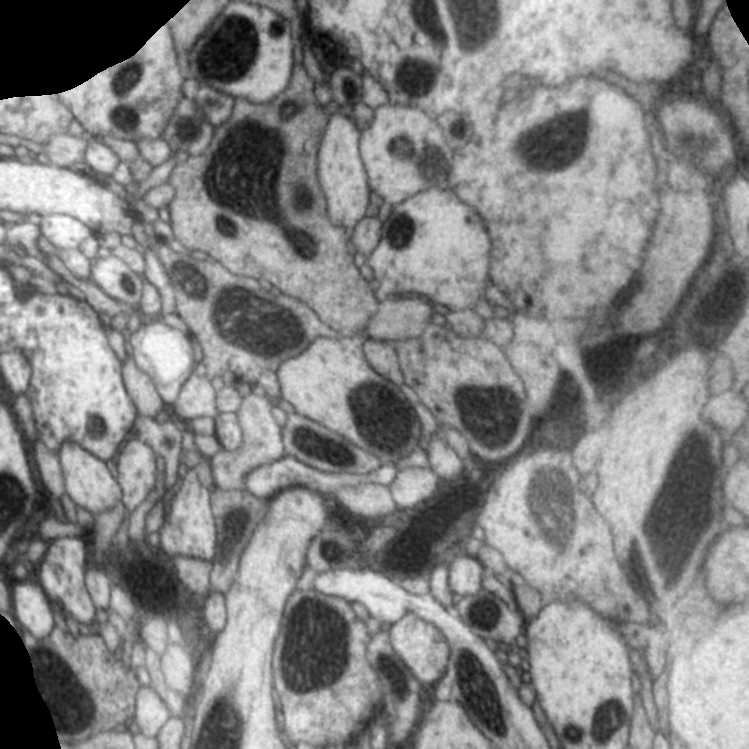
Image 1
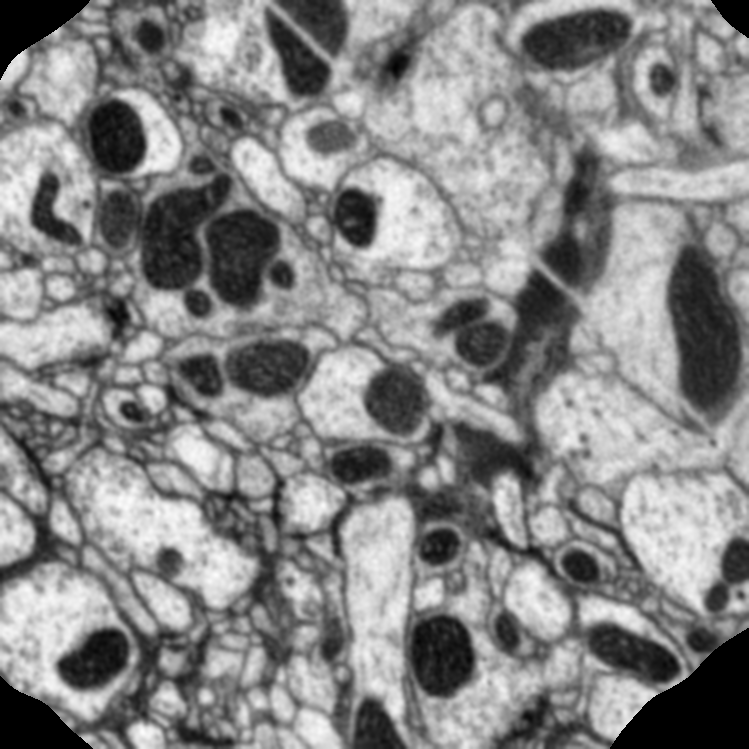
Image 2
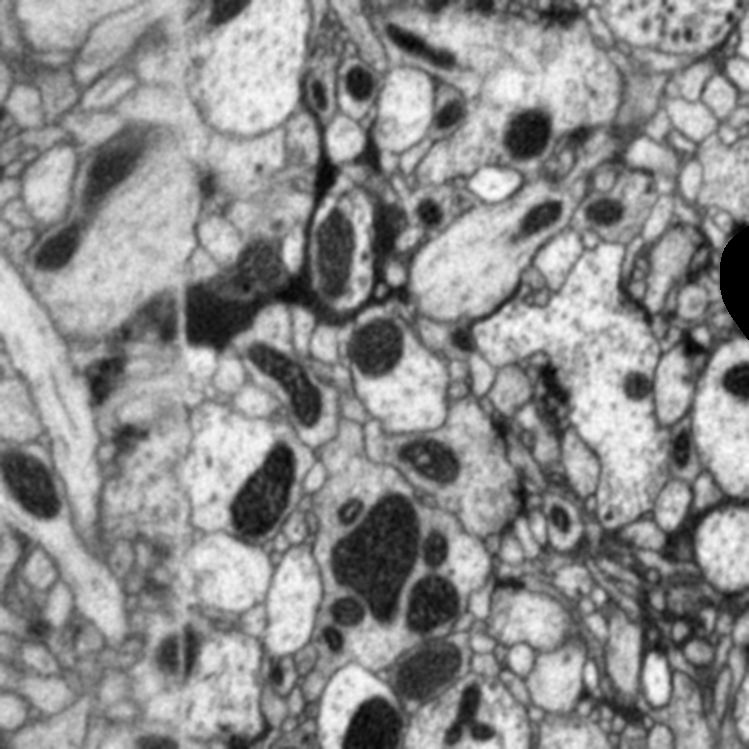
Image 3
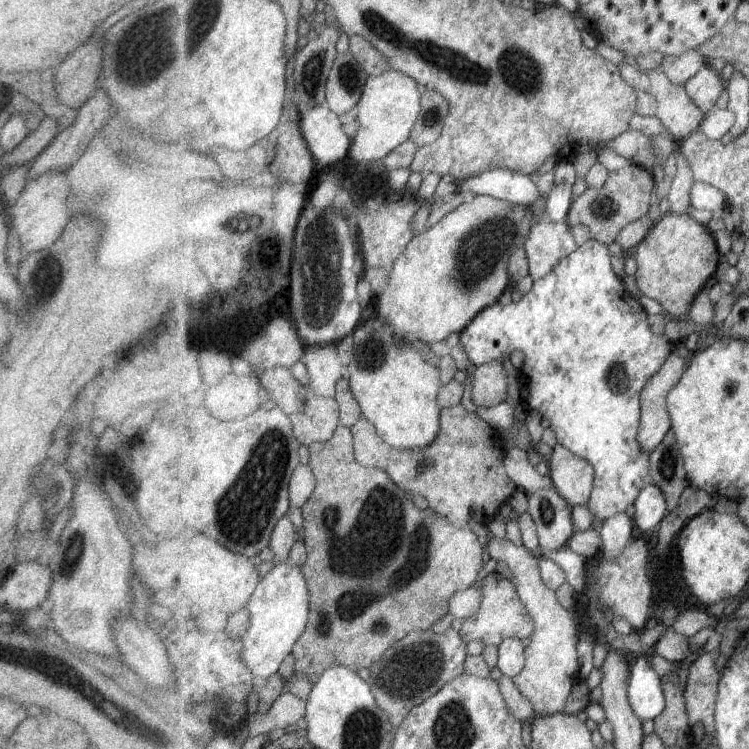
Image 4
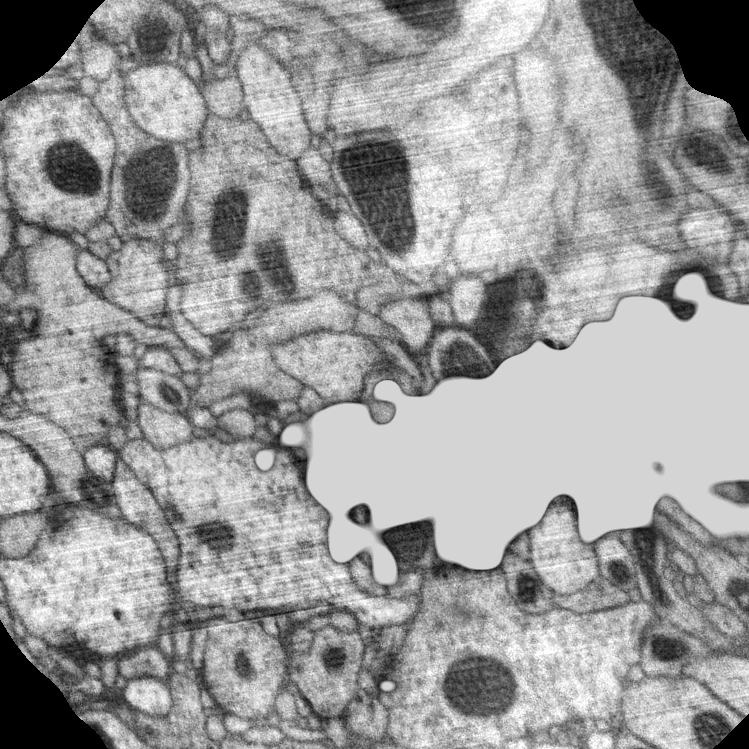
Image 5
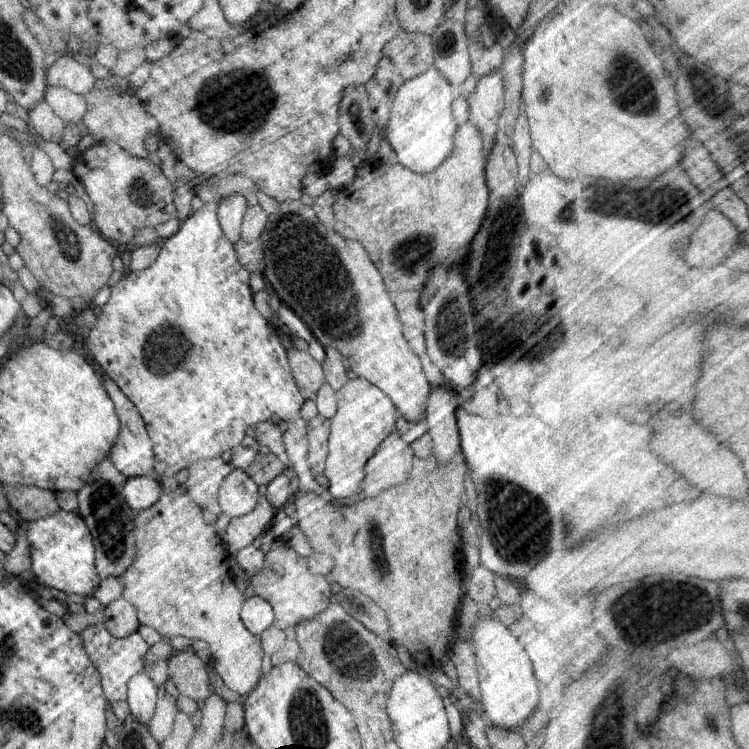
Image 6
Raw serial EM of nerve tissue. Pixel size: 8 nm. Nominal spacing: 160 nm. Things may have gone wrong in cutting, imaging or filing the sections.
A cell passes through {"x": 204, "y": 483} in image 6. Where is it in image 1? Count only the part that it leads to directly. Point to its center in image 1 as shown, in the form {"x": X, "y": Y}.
{"x": 144, "y": 400}

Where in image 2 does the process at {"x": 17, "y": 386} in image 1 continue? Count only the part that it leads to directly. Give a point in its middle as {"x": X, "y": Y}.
{"x": 63, "y": 526}

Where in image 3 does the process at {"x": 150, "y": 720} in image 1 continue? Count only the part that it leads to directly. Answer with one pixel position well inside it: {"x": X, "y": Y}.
{"x": 694, "y": 120}

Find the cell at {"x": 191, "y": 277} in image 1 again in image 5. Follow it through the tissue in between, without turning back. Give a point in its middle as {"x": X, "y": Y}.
{"x": 242, "y": 364}

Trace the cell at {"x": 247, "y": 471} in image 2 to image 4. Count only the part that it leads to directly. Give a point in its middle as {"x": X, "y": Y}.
{"x": 491, "y": 382}

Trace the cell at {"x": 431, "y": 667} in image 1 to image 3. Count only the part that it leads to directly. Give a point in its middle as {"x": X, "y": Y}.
{"x": 408, "y": 102}

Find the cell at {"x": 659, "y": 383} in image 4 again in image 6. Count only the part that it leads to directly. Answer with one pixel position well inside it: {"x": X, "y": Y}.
{"x": 129, "y": 456}

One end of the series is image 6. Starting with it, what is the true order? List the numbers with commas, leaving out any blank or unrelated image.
6, 5, 4, 3, 2, 1

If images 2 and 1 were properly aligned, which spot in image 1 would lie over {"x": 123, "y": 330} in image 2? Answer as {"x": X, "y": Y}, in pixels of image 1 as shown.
{"x": 155, "y": 220}

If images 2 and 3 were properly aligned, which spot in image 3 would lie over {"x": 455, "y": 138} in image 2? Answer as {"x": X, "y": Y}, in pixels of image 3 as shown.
{"x": 149, "y": 481}

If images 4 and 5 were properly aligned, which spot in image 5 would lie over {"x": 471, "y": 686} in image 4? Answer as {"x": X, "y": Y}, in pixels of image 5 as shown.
{"x": 86, "y": 222}

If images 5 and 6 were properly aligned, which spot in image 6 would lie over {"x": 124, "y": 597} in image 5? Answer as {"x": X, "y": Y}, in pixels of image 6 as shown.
{"x": 36, "y": 385}

